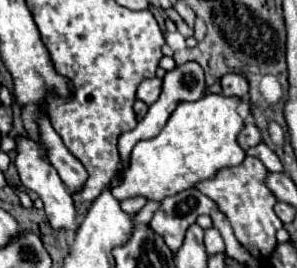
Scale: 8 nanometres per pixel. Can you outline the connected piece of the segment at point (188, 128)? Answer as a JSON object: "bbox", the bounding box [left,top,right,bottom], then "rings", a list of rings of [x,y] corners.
{"bbox":[112,93,246,201],"rings":[[[216,93],[204,95],[192,103],[180,103],[160,135],[136,143],[130,167],[122,171],[122,185],[112,189],[114,197],[122,201],[144,195],[146,199],[162,201],[168,195],[176,195],[208,177],[214,177],[216,171],[224,167],[240,165],[240,161],[246,157],[246,151],[236,141],[238,133],[244,129],[244,119],[236,111],[240,103],[240,97],[226,97]]]}

